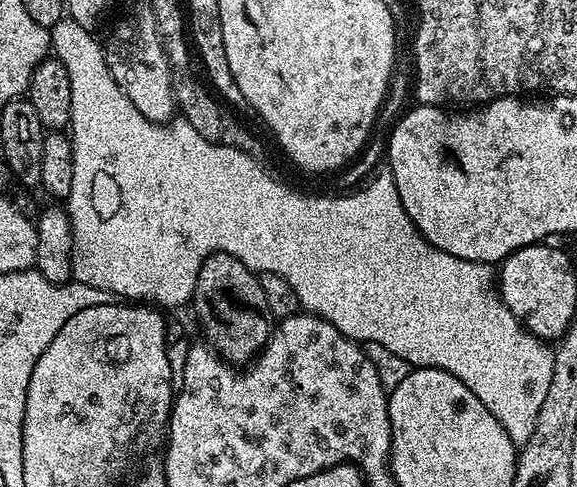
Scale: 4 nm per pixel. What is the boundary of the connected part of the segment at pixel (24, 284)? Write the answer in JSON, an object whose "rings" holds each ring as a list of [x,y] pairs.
{"rings":[[[36,268],[16,271],[16,331],[24,331],[24,335],[28,335],[28,347],[36,347],[36,351],[42,353],[70,317],[96,304],[114,304],[117,301],[118,297],[108,290],[99,290],[77,279],[52,283],[46,281]]]}

